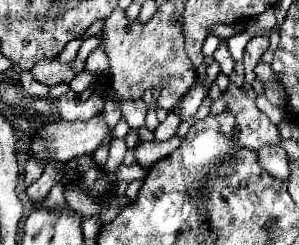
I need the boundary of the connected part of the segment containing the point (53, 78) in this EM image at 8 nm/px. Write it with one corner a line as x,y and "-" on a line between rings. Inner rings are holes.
42,58
42,62
38,62
38,66
34,66
30,72
36,82
42,82
46,86
70,84
70,80
76,76
72,64
64,64
58,58

